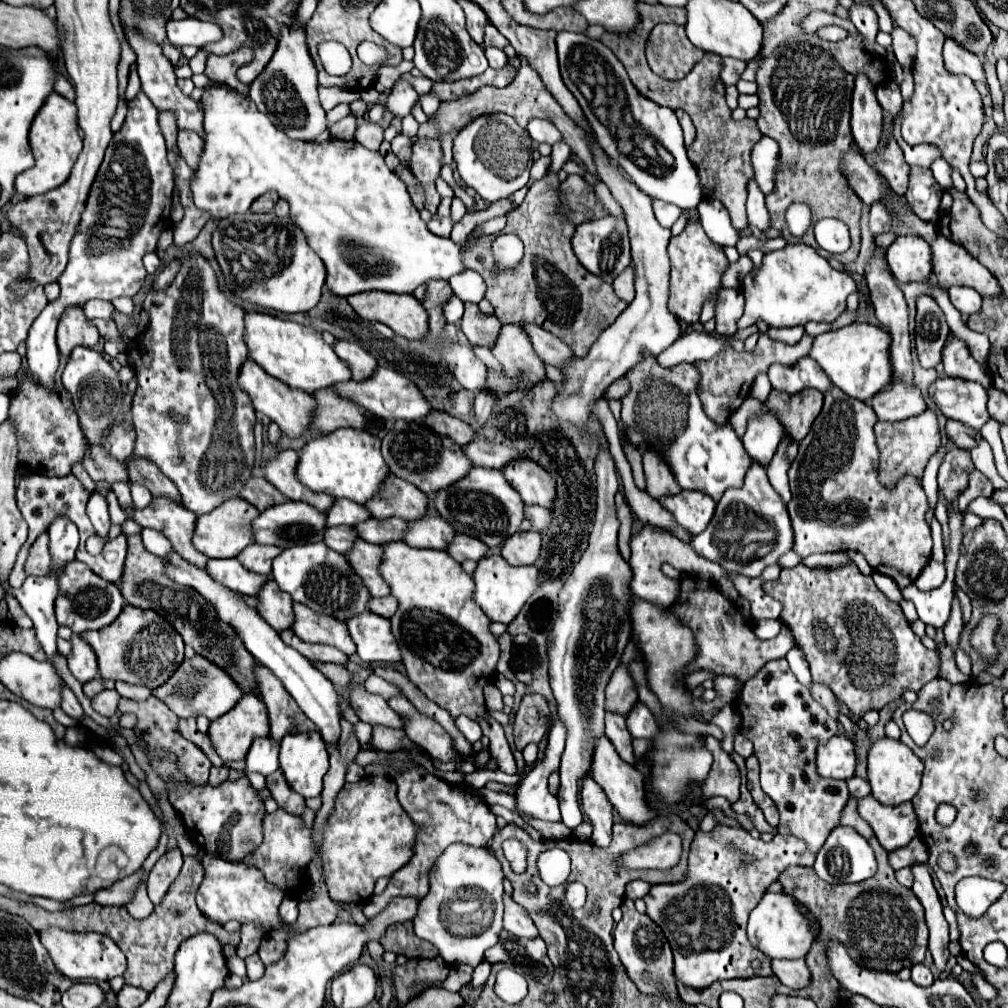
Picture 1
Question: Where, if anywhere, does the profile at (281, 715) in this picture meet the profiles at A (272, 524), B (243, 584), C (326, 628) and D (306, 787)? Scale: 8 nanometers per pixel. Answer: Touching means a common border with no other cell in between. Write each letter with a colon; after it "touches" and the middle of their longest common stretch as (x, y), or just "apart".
A: apart
B: apart
C: apart
D: touches (295, 731)

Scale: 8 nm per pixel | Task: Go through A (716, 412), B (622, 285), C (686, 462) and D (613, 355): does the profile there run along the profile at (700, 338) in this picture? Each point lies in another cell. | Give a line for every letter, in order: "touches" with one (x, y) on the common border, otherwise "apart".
A: touches (712, 356)
B: apart
C: touches (672, 366)
D: touches (667, 347)

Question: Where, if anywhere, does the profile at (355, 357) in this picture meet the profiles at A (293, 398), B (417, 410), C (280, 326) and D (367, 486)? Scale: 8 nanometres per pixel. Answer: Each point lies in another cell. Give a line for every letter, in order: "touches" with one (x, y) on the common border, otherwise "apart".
A: apart
B: touches (367, 379)
C: touches (343, 360)
D: apart

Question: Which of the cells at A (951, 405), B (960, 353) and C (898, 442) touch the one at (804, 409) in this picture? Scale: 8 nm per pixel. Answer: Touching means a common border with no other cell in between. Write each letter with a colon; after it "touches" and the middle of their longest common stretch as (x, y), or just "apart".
A: apart
B: apart
C: apart

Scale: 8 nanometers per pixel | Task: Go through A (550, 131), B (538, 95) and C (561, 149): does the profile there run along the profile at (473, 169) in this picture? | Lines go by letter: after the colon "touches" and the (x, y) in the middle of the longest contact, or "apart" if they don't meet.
A: touches (529, 134)
B: touches (488, 114)
C: apart

